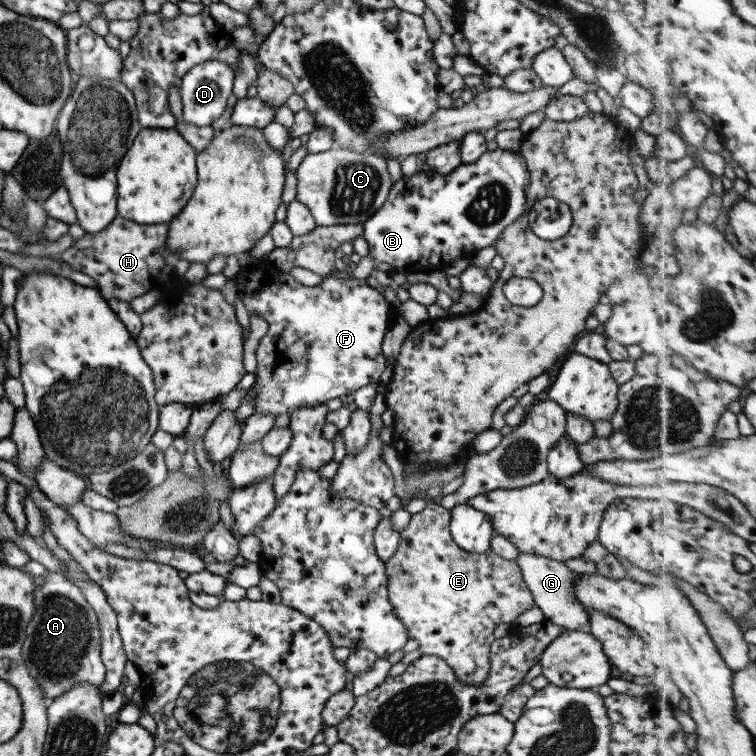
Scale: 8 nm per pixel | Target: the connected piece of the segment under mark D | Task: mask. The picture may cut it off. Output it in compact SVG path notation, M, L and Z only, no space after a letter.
M215 58L214 61L207 61L198 64L183 76L179 90L183 107L183 117L176 119L177 123L191 124L198 128L211 126L219 119L226 110L228 98L233 93L235 72L224 62Z

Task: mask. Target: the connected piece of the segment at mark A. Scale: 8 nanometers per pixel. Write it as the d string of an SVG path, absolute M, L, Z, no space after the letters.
M34 560L27 562L22 570L31 578L42 576L45 579L44 584L34 588L36 611L26 627L27 638L20 652L29 676L42 687L44 697L49 700L82 682L94 685L103 694L106 669L101 659L101 632L96 612L86 601L82 589Z

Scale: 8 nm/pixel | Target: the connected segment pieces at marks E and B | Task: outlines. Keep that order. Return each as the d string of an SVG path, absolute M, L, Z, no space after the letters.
M428 501L426 507L416 514L412 514L408 526L402 529L399 533L398 549L396 553L385 563L386 577L387 577L387 588L388 588L388 599L395 609L396 617L406 626L408 630L409 638L418 640L419 652L422 652L424 656L438 656L445 660L447 667L456 674L463 686L468 687L479 687L482 686L488 677L490 671L490 649L494 638L494 630L498 624L508 624L513 622L527 610L532 609L535 605L532 594L526 582L523 580L523 575L520 573L520 568L517 563L512 560L507 560L503 556L496 555L491 549L483 554L474 554L472 552L466 552L460 546L453 542L453 538L450 533L450 521L451 512L446 508L437 503L437 501Z
M495 149L493 151L487 150L472 164L460 164L458 168L455 168L452 174L438 174L433 172L430 175L421 168L412 176L406 176L402 174L401 178L393 184L389 191L388 197L384 205L376 211L370 218L367 218L362 224L362 237L368 243L369 255L377 262L386 263L391 265L390 273L398 273L409 275L413 272L420 272L422 270L436 270L445 269L457 256L466 256L467 253L473 251L479 251L486 246L492 246L496 240L501 236L503 230L514 223L514 220L518 220L524 212L528 211L527 207L527 191L530 184L530 173L526 166L526 159L518 151L509 151L508 149Z

